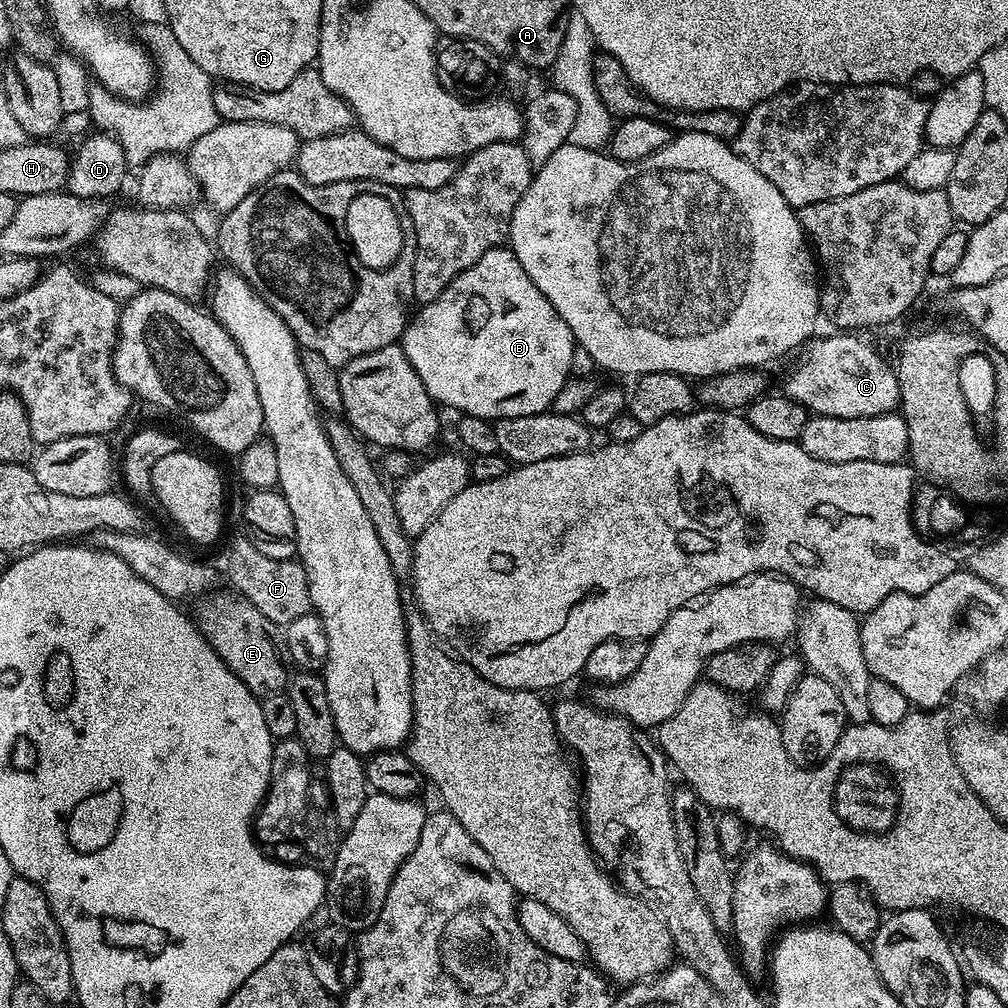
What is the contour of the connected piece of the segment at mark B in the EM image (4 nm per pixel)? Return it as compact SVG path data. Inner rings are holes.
M507 247L492 248L486 254L482 254L482 258L477 264L470 266L470 270L458 274L458 278L454 278L454 282L450 282L450 286L446 286L446 290L442 290L442 294L438 294L438 298L434 298L434 302L423 305L419 311L409 319L408 325L404 328L402 347L406 358L410 358L410 366L414 366L414 370L418 370L418 378L422 378L422 386L426 386L433 401L440 406L445 404L448 408L457 408L465 417L475 418L480 422L495 422L511 416L533 416L539 412L549 411L556 403L558 390L562 390L564 383L572 376L571 358L574 357L578 345L572 338L570 326L566 326L566 322L562 322L562 318L554 310L554 306L550 306L546 294L542 294L542 290L538 290L538 286L534 286L530 274L526 274L526 270L522 270L518 258Z

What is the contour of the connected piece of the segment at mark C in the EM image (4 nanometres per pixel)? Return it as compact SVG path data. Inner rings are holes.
M836 334L840 336L824 336L813 339L807 345L808 353L804 361L788 376L782 388L783 395L790 397L804 408L822 416L838 418L870 418L878 414L896 412L900 402L900 383L896 377L896 369L887 364L870 345L859 340L856 334Z

